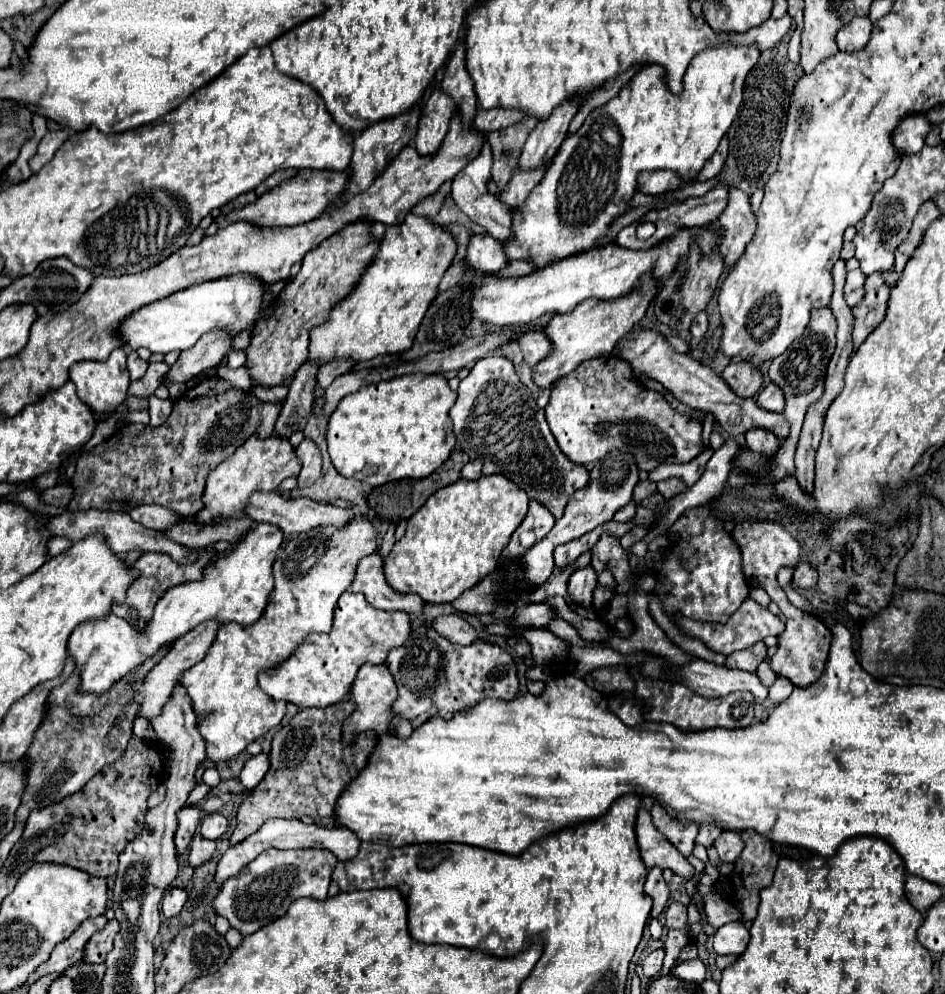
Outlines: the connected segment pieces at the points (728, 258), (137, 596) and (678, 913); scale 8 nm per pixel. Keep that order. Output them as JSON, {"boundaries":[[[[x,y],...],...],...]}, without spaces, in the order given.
{"boundaries":[[[[735,186],[729,188],[729,200],[717,224],[723,230],[719,252],[725,256],[725,264],[733,266],[745,252],[749,238],[753,238],[753,230],[757,224],[755,214],[749,206],[749,196],[743,190]]],[[[205,548],[199,550],[199,558],[197,562],[193,562],[193,566],[177,566],[171,558],[165,558],[165,554],[143,554],[137,562],[135,568],[141,572],[141,576],[131,584],[131,588],[127,590],[127,598],[123,604],[113,602],[111,612],[115,616],[121,616],[123,620],[127,620],[135,630],[143,630],[147,626],[147,622],[153,616],[153,608],[157,604],[157,600],[173,586],[183,584],[183,582],[191,582],[191,580],[201,580],[201,570],[215,558],[215,552],[207,552]]],[[[673,902],[665,912],[667,928],[683,928],[687,924],[687,906],[681,902]]]]}

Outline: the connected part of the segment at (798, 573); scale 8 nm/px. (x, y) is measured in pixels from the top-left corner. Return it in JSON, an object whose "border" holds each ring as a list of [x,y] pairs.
{"border":[[[799,562],[793,572],[793,584],[799,588],[813,588],[817,584],[817,572],[811,568],[809,562]]]}

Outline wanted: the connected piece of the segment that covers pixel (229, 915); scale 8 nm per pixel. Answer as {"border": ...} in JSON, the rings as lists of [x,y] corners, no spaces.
{"border":[[[265,850],[249,862],[249,866],[241,868],[237,876],[227,878],[219,886],[219,894],[213,900],[213,910],[217,916],[227,918],[231,928],[239,930],[241,936],[249,936],[269,922],[285,916],[289,904],[299,896],[325,900],[335,864],[337,858],[329,850]]]}

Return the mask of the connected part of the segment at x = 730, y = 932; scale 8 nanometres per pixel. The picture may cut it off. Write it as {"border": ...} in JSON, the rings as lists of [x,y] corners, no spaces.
{"border":[[[729,922],[721,926],[713,936],[715,954],[735,954],[739,956],[749,944],[749,930],[743,922]]]}

